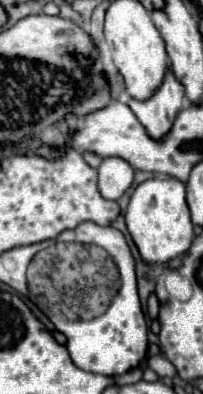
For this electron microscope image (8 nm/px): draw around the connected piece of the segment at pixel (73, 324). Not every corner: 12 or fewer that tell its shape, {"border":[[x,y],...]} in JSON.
{"border":[[83,222],[119,268],[121,290],[93,320],[40,309],[77,368],[113,378],[147,354],[135,262],[113,226]]}

